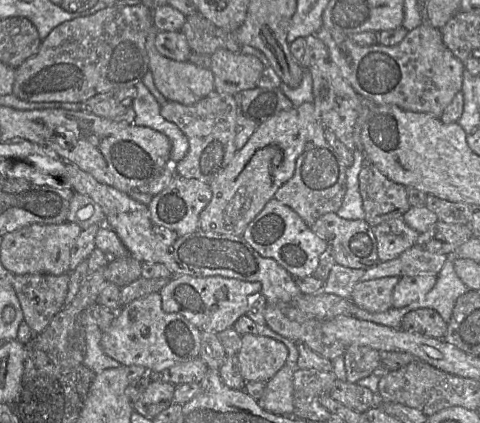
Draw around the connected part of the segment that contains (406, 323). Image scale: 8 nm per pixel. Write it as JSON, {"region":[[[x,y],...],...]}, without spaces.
{"region":[[[420,308],[407,313],[403,317],[400,329],[444,340],[447,332],[447,323],[436,310]]]}

